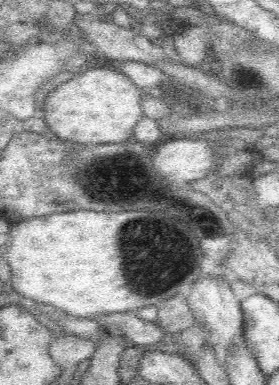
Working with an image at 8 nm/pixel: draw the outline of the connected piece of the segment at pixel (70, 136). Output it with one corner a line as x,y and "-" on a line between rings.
93,67
85,71
47,97
45,121
59,139
91,149
99,147
99,143
125,143
129,137
133,139
133,129
143,117
153,121
173,119
171,103
145,95
119,69

